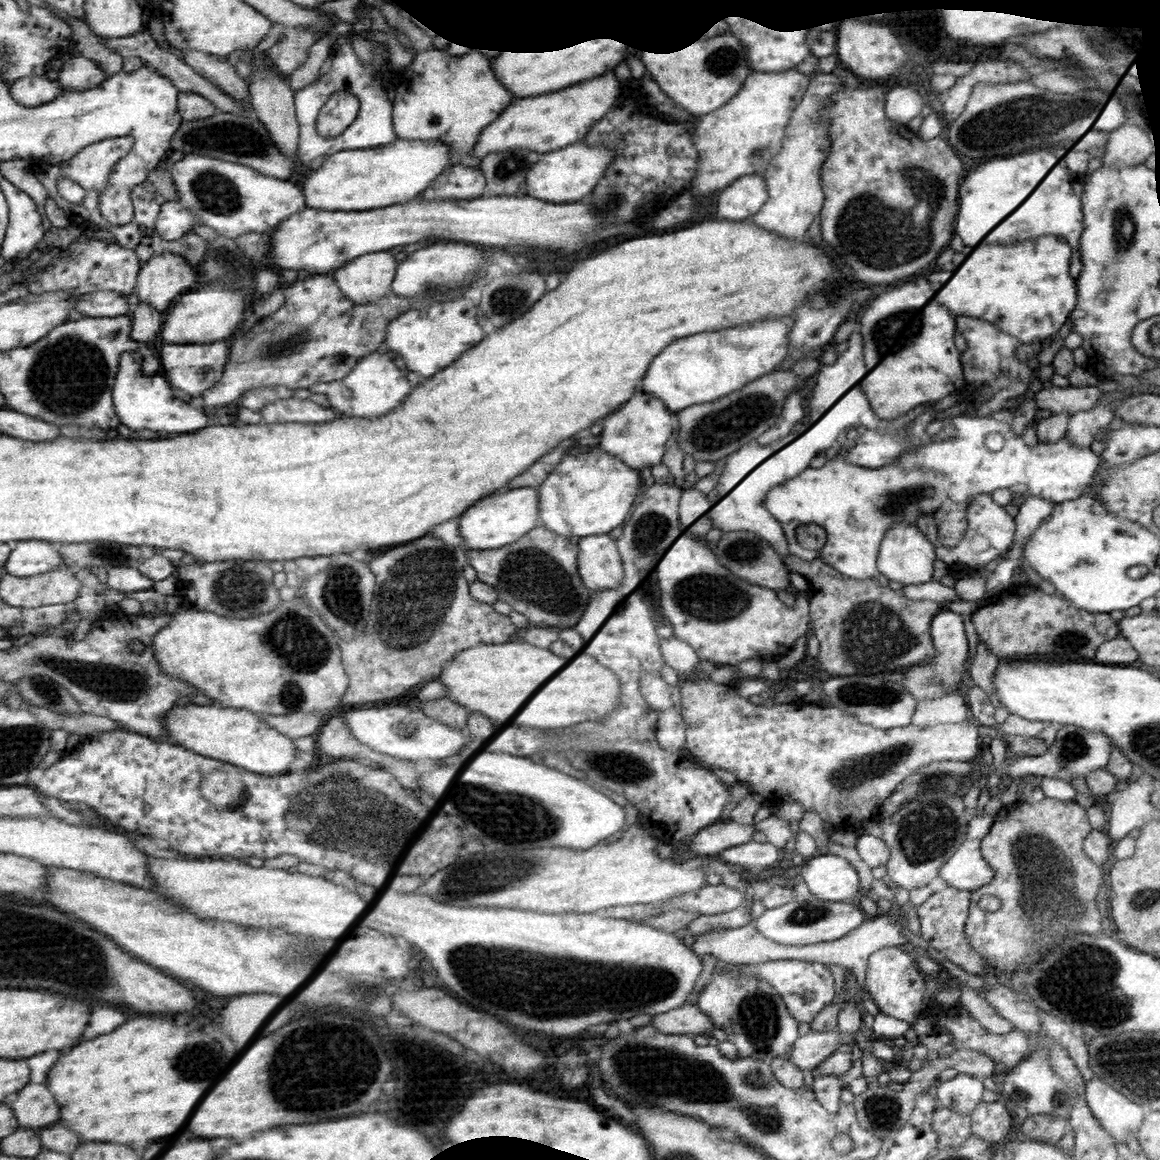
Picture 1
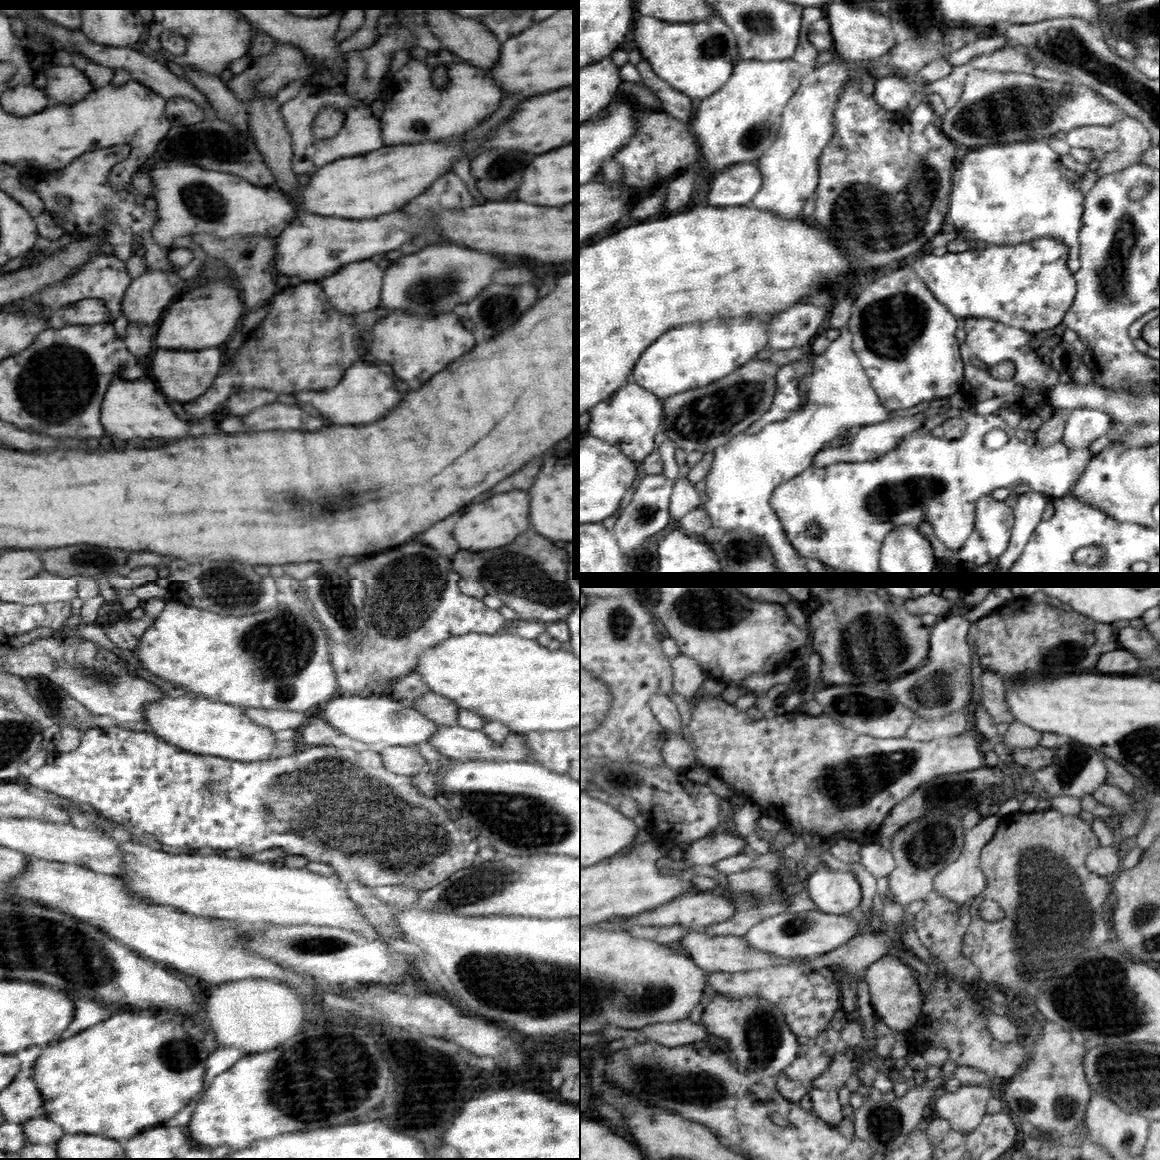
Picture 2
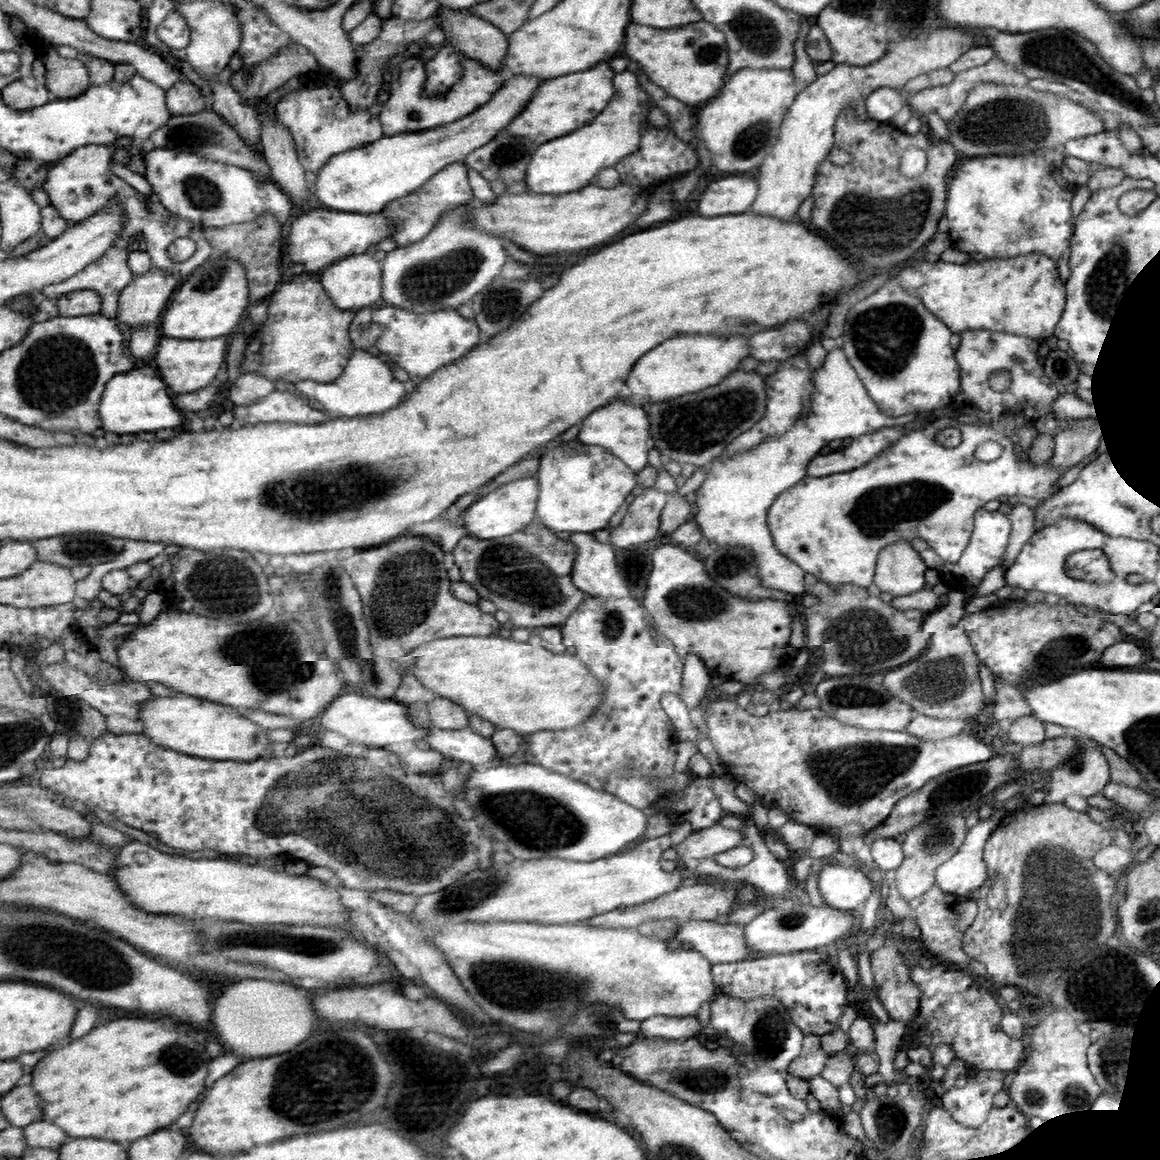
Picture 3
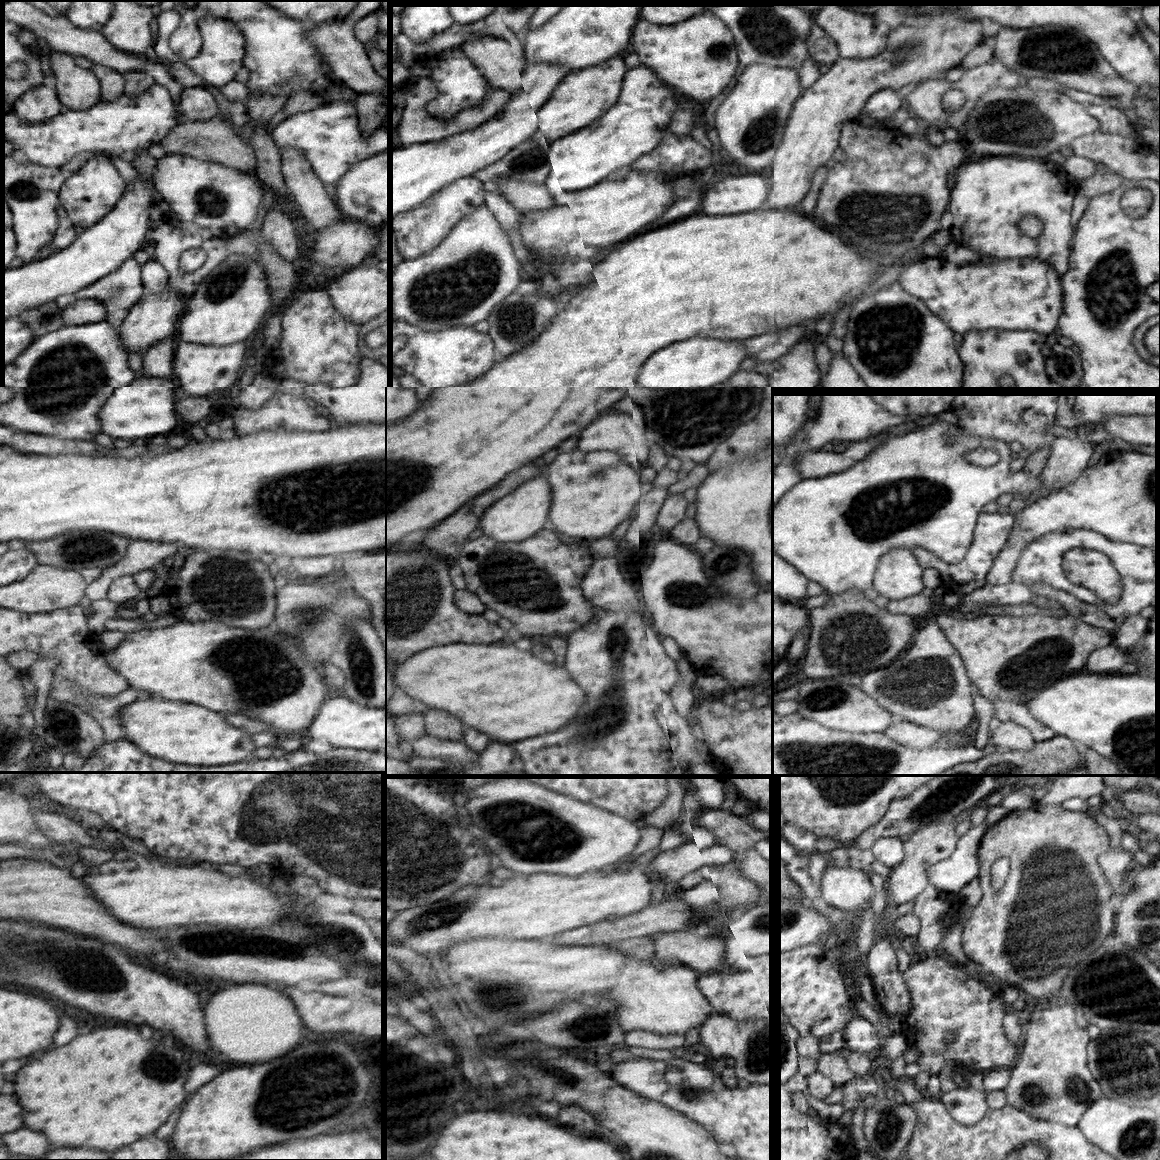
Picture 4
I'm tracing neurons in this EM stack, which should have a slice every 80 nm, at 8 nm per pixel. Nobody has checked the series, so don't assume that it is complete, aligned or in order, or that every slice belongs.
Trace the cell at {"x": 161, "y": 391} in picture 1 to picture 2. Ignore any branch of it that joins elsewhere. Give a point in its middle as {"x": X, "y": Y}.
{"x": 138, "y": 408}

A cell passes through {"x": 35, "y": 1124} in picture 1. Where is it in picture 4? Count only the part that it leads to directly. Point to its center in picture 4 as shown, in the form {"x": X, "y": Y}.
{"x": 7, "y": 1114}

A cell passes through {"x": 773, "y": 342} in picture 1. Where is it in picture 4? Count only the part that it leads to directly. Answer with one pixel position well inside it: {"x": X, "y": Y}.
{"x": 698, "y": 364}

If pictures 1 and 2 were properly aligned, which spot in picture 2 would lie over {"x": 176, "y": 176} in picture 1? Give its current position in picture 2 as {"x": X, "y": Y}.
{"x": 167, "y": 184}

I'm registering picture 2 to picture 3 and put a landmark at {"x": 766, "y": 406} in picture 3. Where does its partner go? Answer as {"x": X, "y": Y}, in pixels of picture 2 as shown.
{"x": 772, "y": 398}

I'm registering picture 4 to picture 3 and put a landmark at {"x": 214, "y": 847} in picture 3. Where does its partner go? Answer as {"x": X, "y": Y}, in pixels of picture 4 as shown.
{"x": 203, "y": 852}

